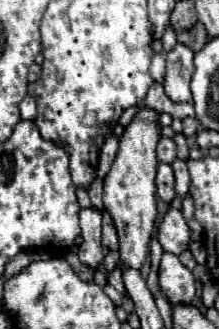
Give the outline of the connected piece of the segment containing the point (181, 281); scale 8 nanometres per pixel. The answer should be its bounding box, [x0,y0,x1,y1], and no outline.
[159,253,195,305]

